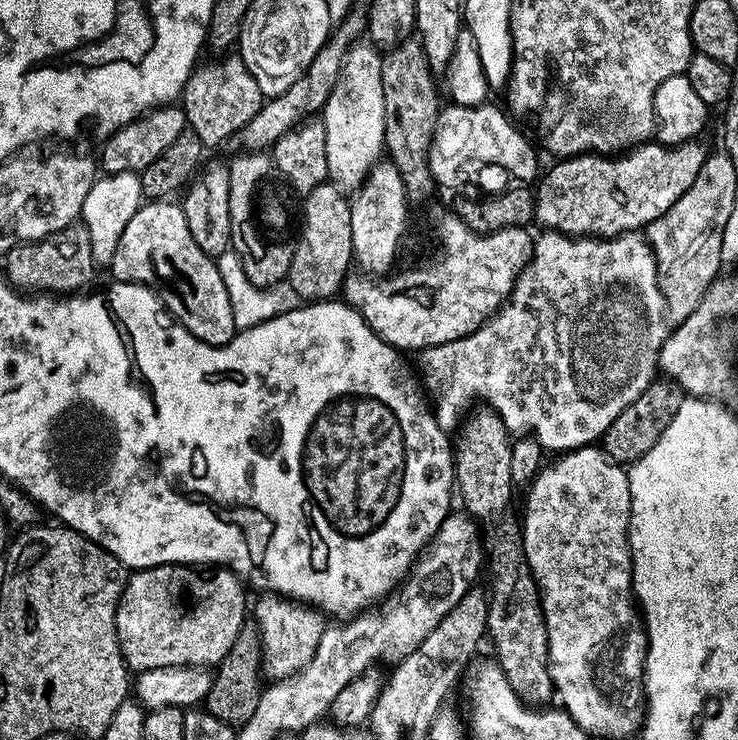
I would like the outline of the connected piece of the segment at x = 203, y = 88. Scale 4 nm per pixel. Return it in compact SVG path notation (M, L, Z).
M228 54L216 58L213 64L203 64L193 68L192 77L184 83L182 107L190 131L198 134L203 144L212 146L223 140L224 143L231 141L237 132L243 130L246 122L258 114L266 97L239 54Z

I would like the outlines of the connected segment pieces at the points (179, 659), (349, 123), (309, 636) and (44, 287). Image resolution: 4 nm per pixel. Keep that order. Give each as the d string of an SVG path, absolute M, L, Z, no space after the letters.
M161 564L159 568L133 571L116 607L116 638L125 664L136 674L170 666L203 668L221 664L246 623L244 588L239 579L235 571L224 566L201 570L186 564Z
M357 42L349 48L338 82L322 109L322 119L331 183L344 190L359 189L385 151L381 49L368 42Z
M264 594L256 604L254 623L260 633L262 672L269 681L285 680L300 672L318 650L326 627L325 613L303 602L289 600L279 594Z
M80 222L67 224L62 230L52 232L41 240L16 244L9 250L8 255L3 257L2 264L4 264L2 272L7 276L8 283L24 294L76 294L87 289L92 275L98 272L98 265L90 254L90 234Z

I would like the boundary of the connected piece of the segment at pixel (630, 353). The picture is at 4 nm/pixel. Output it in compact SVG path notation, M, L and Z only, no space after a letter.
M544 230L539 234L541 236L535 237L532 246L532 260L520 271L516 285L512 287L511 294L500 305L500 309L481 328L474 330L469 336L423 349L419 353L418 376L427 395L434 401L436 420L441 426L454 423L463 414L464 408L470 407L476 399L485 400L489 404L487 407L499 416L513 437L531 437L541 449L548 451L549 448L552 452L558 452L556 454L567 454L599 441L596 439L604 431L607 433L611 429L614 418L618 418L618 414L622 414L622 410L626 410L626 406L633 404L652 385L653 380L657 379L660 351L669 336L670 321L664 305L664 295L658 282L656 259L652 253L652 247L648 244L647 235L640 232L626 232L622 236L611 238L574 237L555 230Z

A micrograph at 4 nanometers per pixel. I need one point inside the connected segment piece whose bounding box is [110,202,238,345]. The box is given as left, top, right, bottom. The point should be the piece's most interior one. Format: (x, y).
(156, 242)

